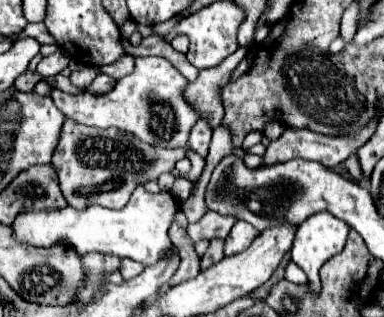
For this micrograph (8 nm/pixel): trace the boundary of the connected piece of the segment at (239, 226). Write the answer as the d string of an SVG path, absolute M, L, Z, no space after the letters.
M238 220L238 222L234 224L234 228L230 230L228 238L226 238L224 254L226 254L226 256L232 256L232 254L244 252L258 234L260 234L260 232L258 232L256 228L252 228L252 226L248 226L248 222Z

